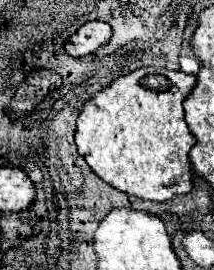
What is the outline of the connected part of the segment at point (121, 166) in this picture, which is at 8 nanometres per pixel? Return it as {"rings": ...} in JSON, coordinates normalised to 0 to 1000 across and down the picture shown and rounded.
{"rings":[[[664,248],[598,278],[551,285],[449,359],[411,367],[364,426],[355,537],[374,574],[402,589],[402,604],[467,663],[486,663],[505,685],[598,722],[701,744],[785,744],[822,722],[897,715],[907,633],[888,619],[879,567],[907,544],[916,515],[907,500],[888,500],[888,478],[860,448],[850,381],[897,337],[907,307],[916,307],[907,278],[869,278],[850,263],[729,256],[729,248]]]}

